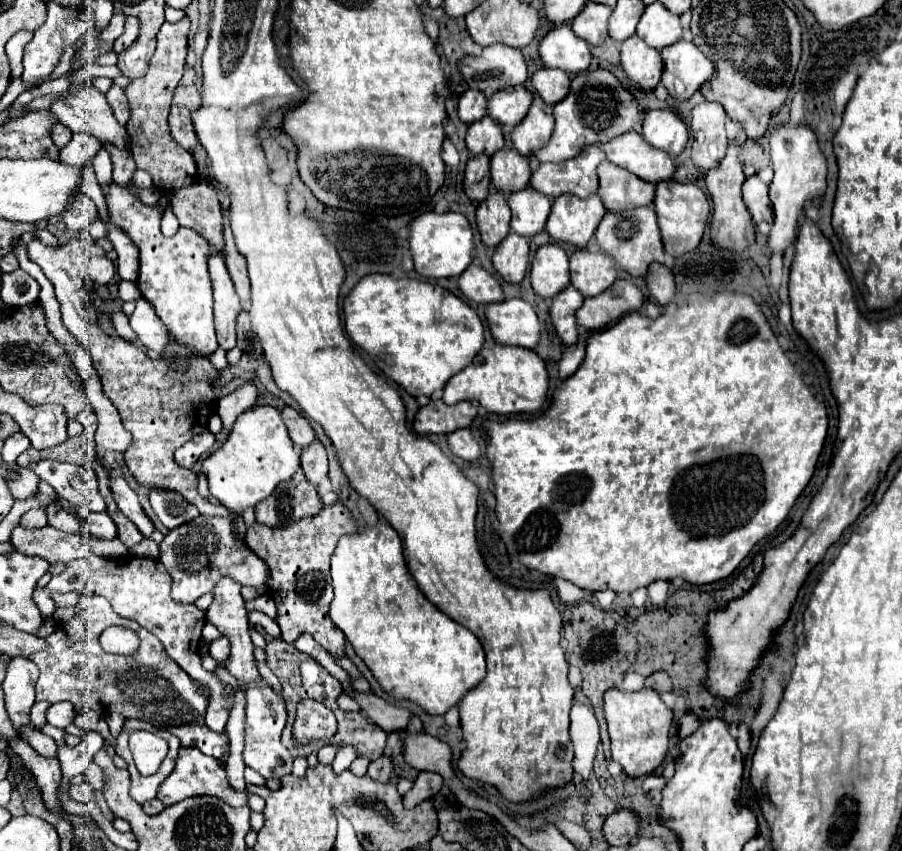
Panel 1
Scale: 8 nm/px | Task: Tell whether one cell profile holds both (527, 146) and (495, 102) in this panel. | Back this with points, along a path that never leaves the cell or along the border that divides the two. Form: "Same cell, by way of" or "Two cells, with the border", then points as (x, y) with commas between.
Two cells, with the border (510, 130), (518, 126), (526, 117), (536, 94)

